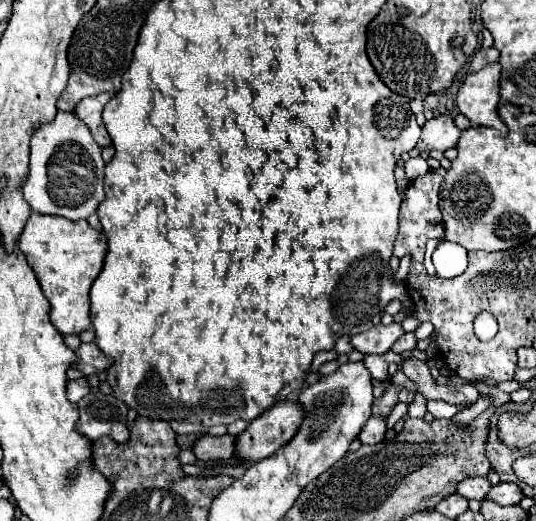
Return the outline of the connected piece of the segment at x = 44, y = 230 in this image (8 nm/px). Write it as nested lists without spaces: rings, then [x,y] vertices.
[[[31,214],[23,234],[19,236],[19,248],[27,254],[27,260],[37,274],[41,290],[51,304],[51,322],[63,334],[81,334],[91,326],[89,318],[89,288],[103,268],[107,254],[107,236],[89,226],[87,220],[67,222],[59,216]]]

